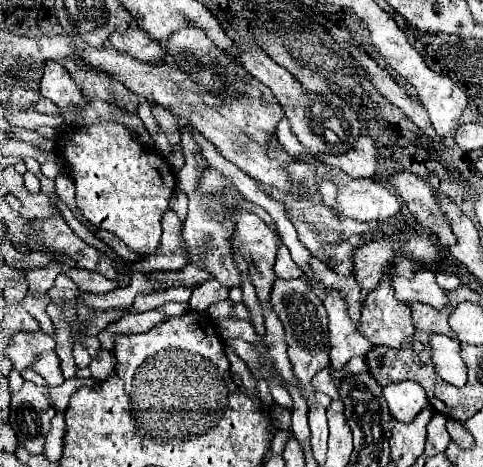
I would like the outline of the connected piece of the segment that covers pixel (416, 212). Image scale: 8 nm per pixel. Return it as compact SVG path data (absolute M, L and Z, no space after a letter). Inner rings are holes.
M398 172L390 178L390 182L406 202L410 214L422 226L428 226L444 246L454 246L454 232L450 224L446 224L444 212L436 202L432 184L412 172Z

